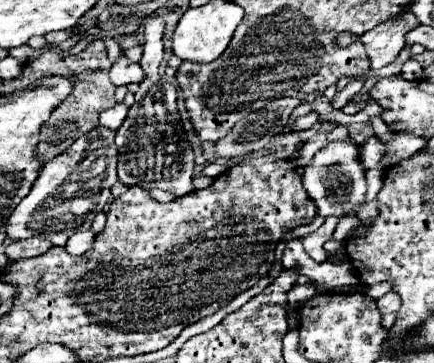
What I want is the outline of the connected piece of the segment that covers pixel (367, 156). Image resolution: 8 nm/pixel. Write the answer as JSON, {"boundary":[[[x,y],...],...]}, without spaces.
{"boundary":[[[377,136],[369,138],[369,140],[361,146],[361,164],[363,164],[365,168],[371,168],[371,166],[379,164],[383,152],[385,152],[385,144],[383,144]]]}

